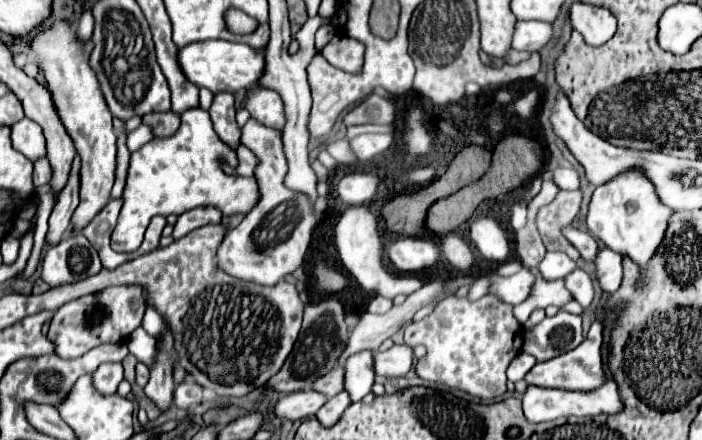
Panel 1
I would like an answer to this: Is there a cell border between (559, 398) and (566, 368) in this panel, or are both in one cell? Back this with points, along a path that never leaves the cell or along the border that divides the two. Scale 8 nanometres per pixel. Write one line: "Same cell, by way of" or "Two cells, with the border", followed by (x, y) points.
Two cells, with the border (527, 384), (537, 385), (540, 387), (567, 389), (572, 391), (589, 391), (600, 387), (600, 385), (602, 383), (605, 383), (605, 380), (607, 379)

